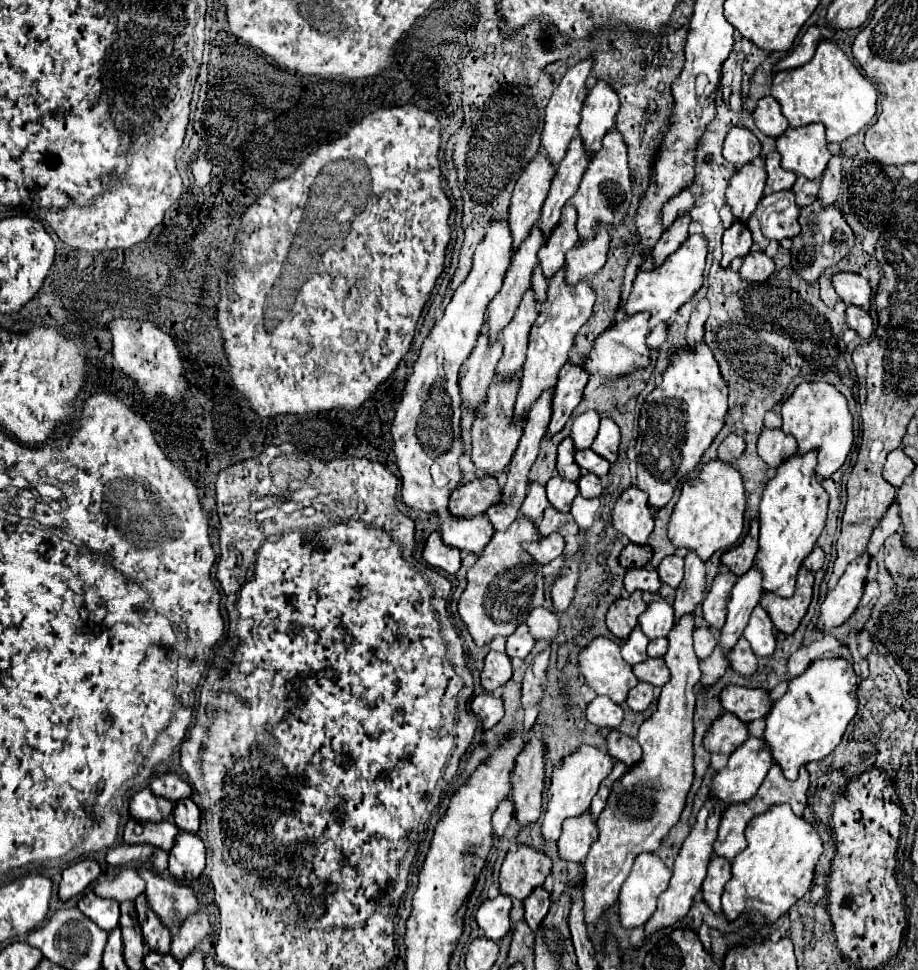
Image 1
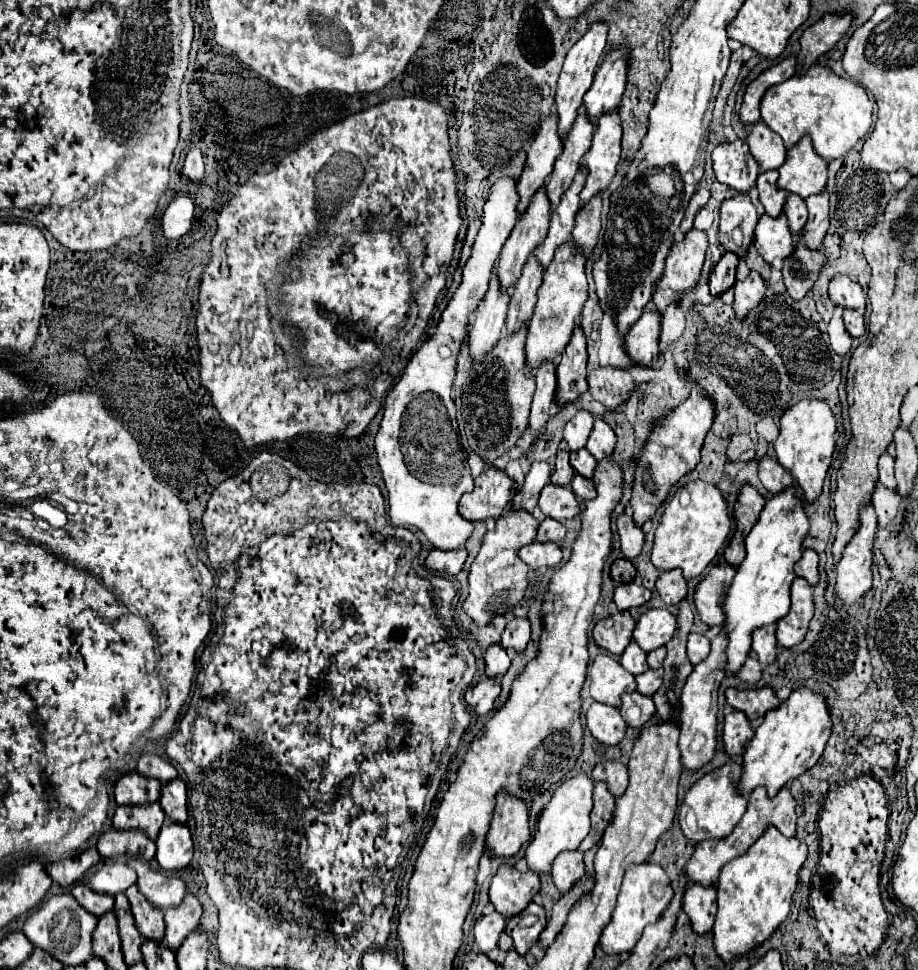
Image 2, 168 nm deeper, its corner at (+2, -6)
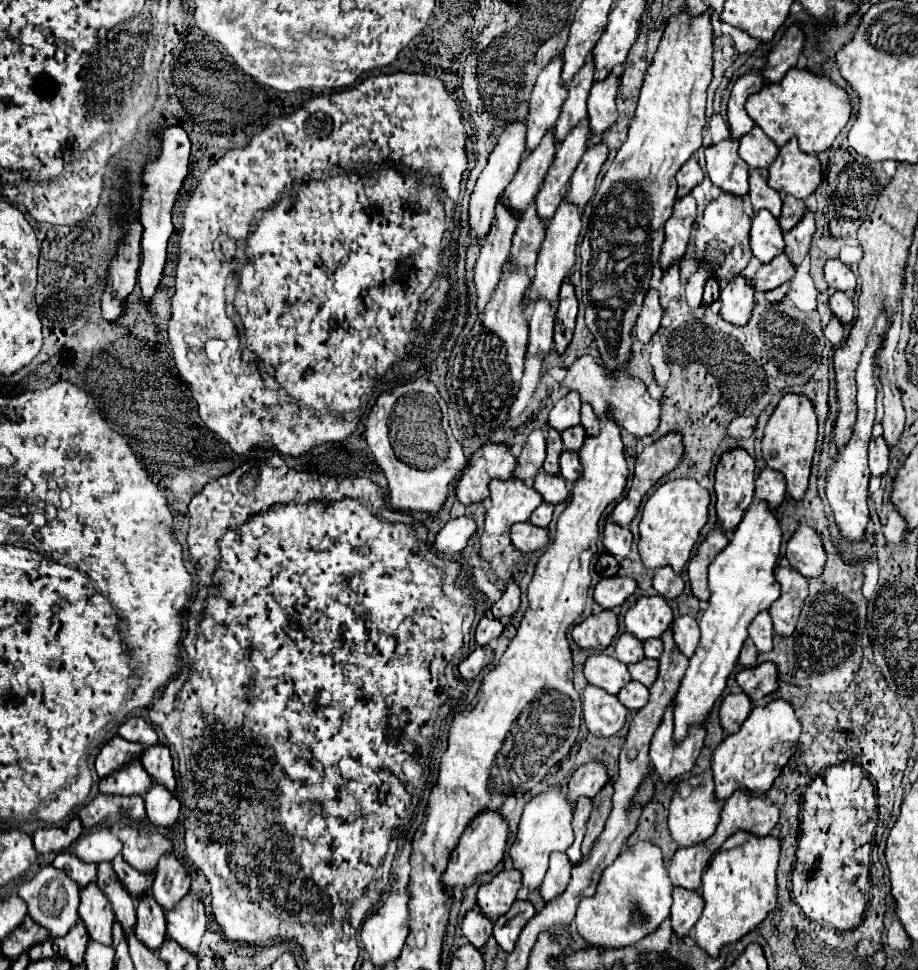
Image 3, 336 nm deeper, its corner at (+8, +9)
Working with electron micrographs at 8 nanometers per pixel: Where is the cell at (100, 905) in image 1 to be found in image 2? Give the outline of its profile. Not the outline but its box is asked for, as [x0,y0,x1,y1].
[72,883,114,917]

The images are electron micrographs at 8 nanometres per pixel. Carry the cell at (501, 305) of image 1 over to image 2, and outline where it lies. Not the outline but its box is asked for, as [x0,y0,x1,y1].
[498,187,552,289]

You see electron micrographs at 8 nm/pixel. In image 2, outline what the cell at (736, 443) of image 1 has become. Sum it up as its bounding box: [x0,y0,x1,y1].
[726,433,756,463]

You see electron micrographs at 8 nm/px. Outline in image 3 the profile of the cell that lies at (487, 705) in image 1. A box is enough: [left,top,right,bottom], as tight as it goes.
[458,646,492,680]

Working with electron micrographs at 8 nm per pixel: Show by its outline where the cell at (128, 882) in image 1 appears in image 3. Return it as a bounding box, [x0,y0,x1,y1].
[74,828,122,864]

